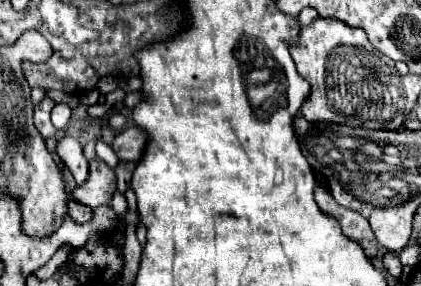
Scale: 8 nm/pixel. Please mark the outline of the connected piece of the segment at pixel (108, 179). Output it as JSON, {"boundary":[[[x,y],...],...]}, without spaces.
{"boundary":[[[93,159],[89,163],[87,181],[76,187],[71,198],[94,209],[104,204],[109,205],[115,189],[117,187],[115,187],[113,169],[107,167],[101,159]]]}

